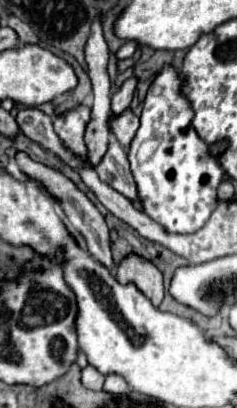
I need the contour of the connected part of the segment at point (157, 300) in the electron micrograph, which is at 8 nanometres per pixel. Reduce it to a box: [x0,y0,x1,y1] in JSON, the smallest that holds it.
[115,254,163,306]

